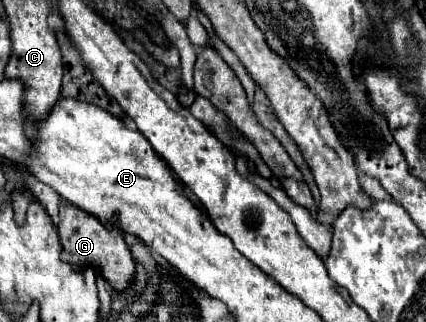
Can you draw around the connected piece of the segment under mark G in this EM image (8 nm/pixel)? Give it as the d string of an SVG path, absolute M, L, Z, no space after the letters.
M67 201L59 207L57 231L63 245L63 257L71 263L71 267L75 267L75 271L83 267L93 267L111 285L111 289L119 293L123 293L133 283L135 259L131 255L131 249L125 245L121 231L107 229L97 217L81 211L79 207Z

